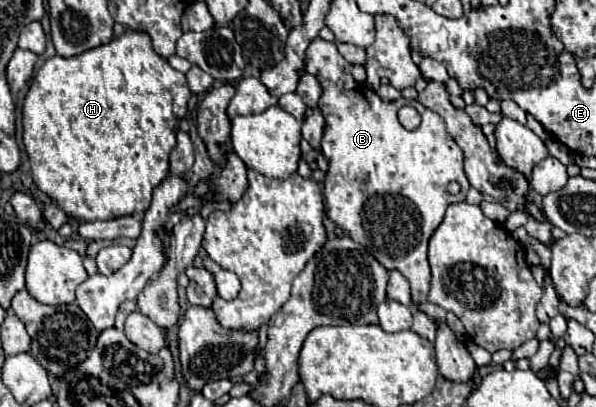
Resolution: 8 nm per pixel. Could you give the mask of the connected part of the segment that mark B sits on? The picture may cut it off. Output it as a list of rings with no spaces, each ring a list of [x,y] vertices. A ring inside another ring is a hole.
[[[313,40],[307,48],[305,70],[313,74],[323,88],[319,108],[327,122],[321,140],[321,152],[329,162],[329,172],[323,182],[327,216],[341,226],[349,238],[369,248],[387,270],[397,268],[411,284],[413,302],[423,302],[431,280],[427,242],[443,222],[447,206],[465,200],[469,190],[461,150],[445,132],[441,116],[417,100],[399,98],[395,102],[383,102],[373,90],[363,90],[367,86],[353,80],[349,72],[351,64],[339,54],[335,42]],[[401,106],[419,110],[423,122],[415,132],[407,132],[399,124],[397,110]],[[451,180],[461,184],[457,196],[447,192]]]

